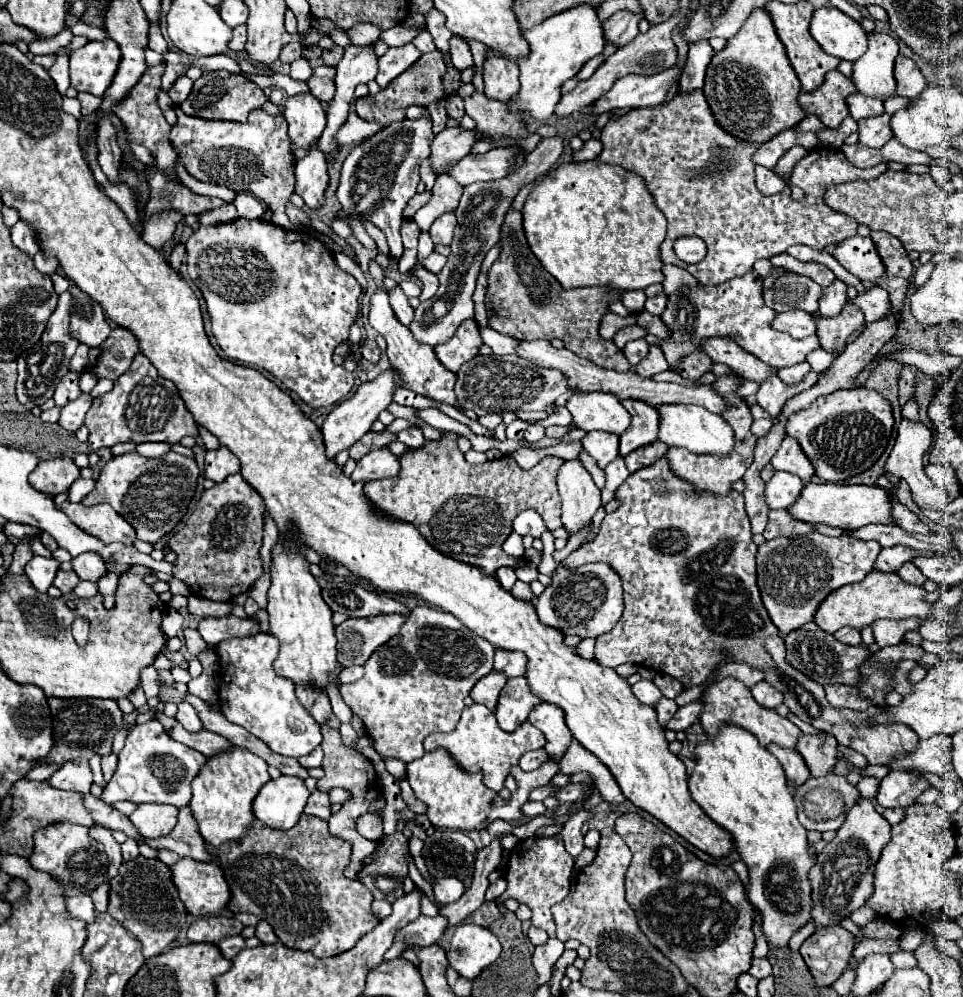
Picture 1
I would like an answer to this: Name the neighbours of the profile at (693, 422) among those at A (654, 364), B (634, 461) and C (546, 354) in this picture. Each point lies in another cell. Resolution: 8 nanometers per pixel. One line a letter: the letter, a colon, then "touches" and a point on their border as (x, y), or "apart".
A: apart
B: touches (665, 443)
C: touches (692, 404)

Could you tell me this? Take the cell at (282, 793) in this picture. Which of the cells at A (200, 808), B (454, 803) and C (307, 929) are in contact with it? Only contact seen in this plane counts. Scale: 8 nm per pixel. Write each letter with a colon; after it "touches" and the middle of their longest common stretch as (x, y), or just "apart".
A: touches (254, 800)
B: apart
C: touches (279, 828)

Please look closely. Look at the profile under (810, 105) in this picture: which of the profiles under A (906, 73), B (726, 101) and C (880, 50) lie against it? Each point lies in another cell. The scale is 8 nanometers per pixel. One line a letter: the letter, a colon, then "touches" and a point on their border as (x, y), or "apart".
A: apart
B: touches (800, 104)
C: touches (854, 84)

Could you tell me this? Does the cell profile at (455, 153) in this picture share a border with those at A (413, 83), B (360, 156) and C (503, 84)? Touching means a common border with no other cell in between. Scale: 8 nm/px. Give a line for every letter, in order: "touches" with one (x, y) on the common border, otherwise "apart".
A: apart
B: touches (430, 146)
C: apart

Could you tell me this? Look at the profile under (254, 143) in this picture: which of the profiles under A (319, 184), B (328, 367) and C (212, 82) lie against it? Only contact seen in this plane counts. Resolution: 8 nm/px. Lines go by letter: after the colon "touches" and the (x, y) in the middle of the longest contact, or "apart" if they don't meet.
A: touches (294, 176)
B: touches (285, 228)
C: touches (217, 119)

